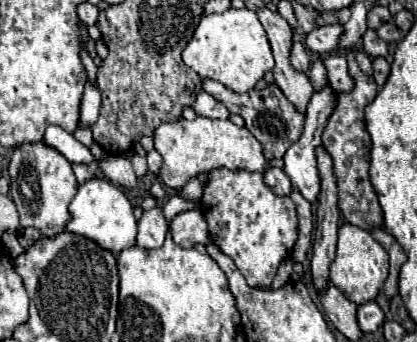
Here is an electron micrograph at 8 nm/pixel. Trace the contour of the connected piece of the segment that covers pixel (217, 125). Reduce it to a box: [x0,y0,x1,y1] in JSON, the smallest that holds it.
[155,116,267,190]

